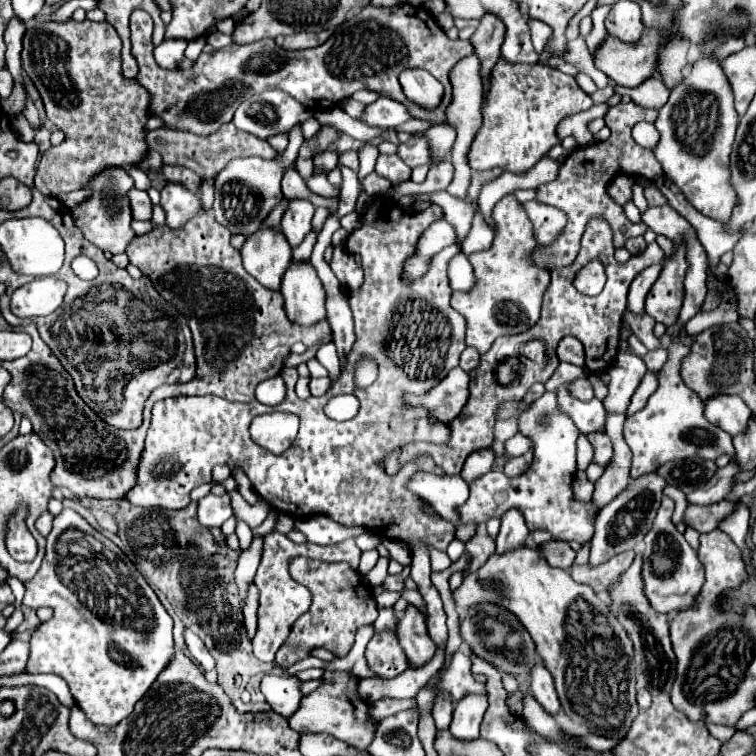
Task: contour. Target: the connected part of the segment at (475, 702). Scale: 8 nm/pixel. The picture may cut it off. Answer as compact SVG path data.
M468 695L458 701L454 717L450 723L450 733L460 741L470 741L480 737L480 723L488 709L486 695Z

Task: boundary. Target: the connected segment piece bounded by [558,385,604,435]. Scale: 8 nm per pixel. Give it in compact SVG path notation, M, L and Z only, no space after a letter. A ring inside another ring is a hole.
M562 385L558 389L558 403L560 403L560 409L572 417L572 421L584 435L604 427L604 409L599 399L593 398L588 403L572 399L566 391L566 385Z

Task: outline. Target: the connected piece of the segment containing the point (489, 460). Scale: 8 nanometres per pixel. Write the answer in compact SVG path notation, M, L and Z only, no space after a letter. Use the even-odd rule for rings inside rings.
M490 447L488 449L482 449L482 451L474 451L474 453L468 455L468 459L466 459L464 469L462 469L460 475L470 483L476 477L480 477L486 471L490 471L492 463L494 463L494 451Z

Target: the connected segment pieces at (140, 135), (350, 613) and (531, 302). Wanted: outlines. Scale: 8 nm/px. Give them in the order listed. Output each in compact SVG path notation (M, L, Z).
M32 21L26 27L22 39L22 67L36 85L46 115L52 123L66 133L66 141L58 147L50 147L38 163L34 185L42 195L58 195L60 191L82 189L98 171L110 165L136 165L148 151L144 143L144 123L148 121L150 95L144 87L138 87L134 79L124 79L120 73L120 47L122 41L116 29L108 23L94 21Z
M294 559L290 563L292 578L311 593L310 609L296 619L286 643L280 647L280 665L290 667L298 659L308 657L316 647L324 647L336 657L346 657L354 645L358 627L372 625L378 617L378 607L370 583L348 563L326 563L312 559Z
M506 195L496 203L494 213L496 237L488 251L470 255L476 273L476 285L470 291L452 293L452 307L466 319L466 345L478 353L486 353L502 335L518 335L528 331L540 319L542 295L550 283L550 273L534 267L526 255L536 247L532 239L532 223L514 195Z

